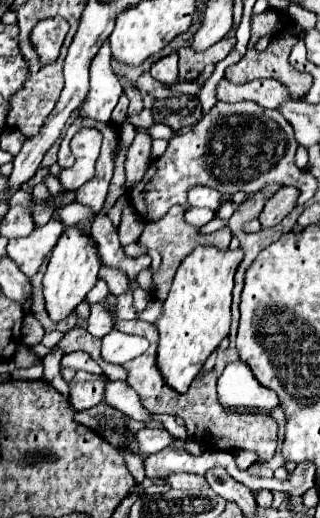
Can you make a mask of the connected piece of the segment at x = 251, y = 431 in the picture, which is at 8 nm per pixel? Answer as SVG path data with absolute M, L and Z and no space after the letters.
M115 320L115 328L125 332L125 334L137 334L137 336L145 336L149 340L149 350L137 358L133 358L131 362L125 364L129 378L127 384L141 396L143 406L153 412L153 414L173 414L173 416L181 416L185 420L185 428L189 438L197 440L203 448L209 450L223 450L227 452L229 448L233 450L251 450L257 452L259 460L257 462L269 462L275 454L275 446L277 446L277 424L269 414L263 412L229 412L225 410L219 402L217 402L217 373L213 369L207 372L199 380L194 380L189 386L189 390L185 394L173 390L163 374L159 372L157 366L157 342L159 342L159 332L155 328L155 324L149 322L123 322L123 320Z

